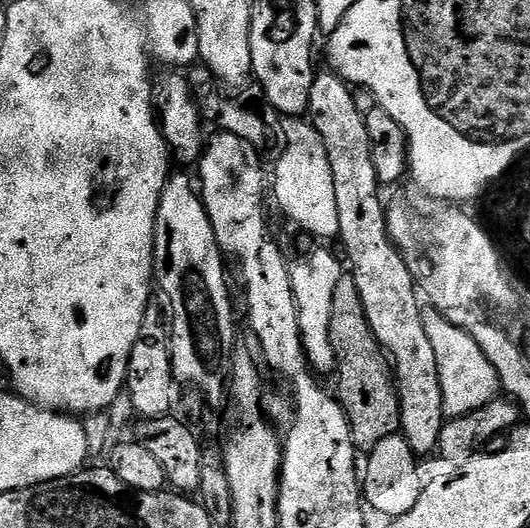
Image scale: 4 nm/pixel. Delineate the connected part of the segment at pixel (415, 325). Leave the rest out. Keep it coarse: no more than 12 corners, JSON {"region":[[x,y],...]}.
{"region":[[320,70],[323,142],[369,329],[416,457],[445,422],[416,276],[387,231],[365,117]]}

